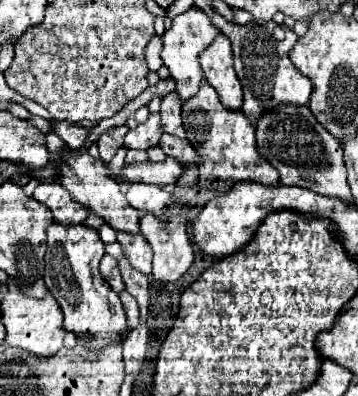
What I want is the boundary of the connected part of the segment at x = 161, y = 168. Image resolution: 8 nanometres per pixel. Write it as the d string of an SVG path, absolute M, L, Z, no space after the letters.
M165 159L163 163L131 163L125 165L125 169L119 175L113 175L115 179L129 179L129 181L143 181L143 183L177 183L179 175L185 171L185 163L179 163L177 159Z

